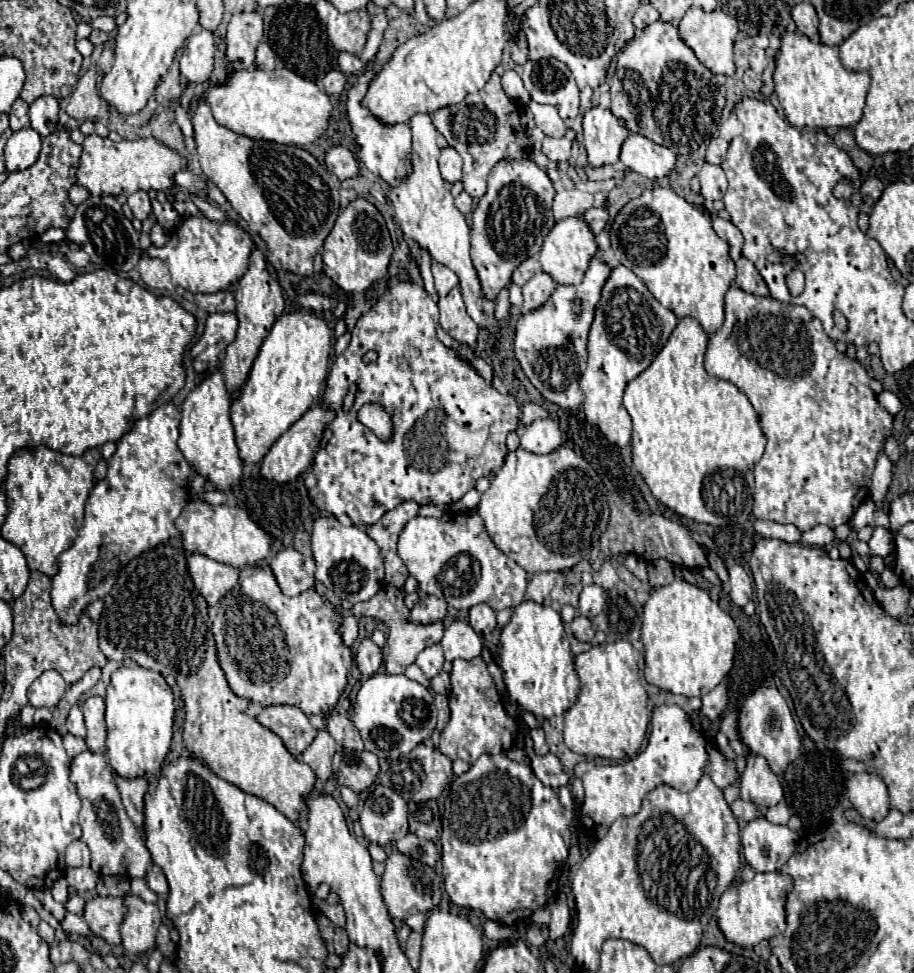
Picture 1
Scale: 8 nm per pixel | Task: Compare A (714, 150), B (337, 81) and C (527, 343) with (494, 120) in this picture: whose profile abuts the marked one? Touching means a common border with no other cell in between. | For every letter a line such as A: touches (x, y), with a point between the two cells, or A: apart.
A: apart
B: apart
C: apart

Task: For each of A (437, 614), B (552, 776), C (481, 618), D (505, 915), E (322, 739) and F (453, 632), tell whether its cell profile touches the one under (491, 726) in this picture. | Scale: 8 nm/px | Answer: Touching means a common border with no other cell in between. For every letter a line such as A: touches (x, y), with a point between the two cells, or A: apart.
A: apart
B: apart
C: apart
D: touches (487, 753)
E: apart
F: touches (465, 659)

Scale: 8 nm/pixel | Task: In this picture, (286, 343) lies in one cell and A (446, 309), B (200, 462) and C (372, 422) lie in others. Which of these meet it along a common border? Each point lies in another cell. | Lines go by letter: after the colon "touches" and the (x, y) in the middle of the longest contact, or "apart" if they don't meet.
A: apart
B: touches (234, 431)
C: apart

